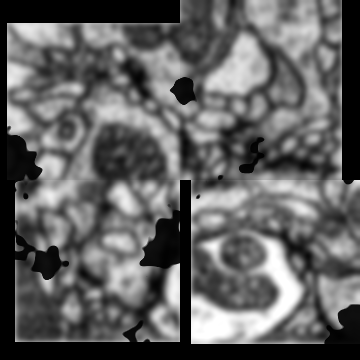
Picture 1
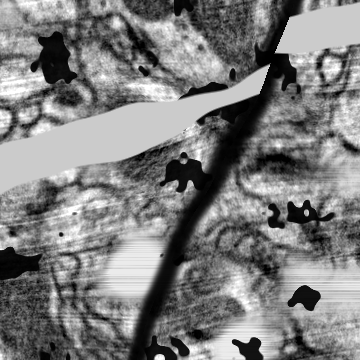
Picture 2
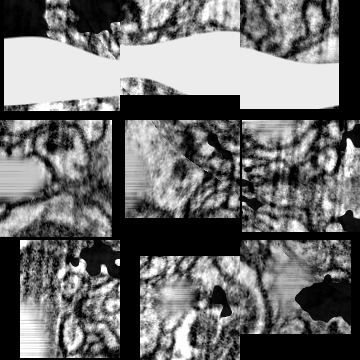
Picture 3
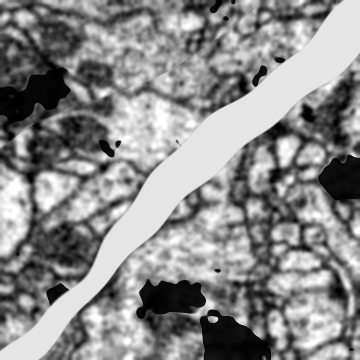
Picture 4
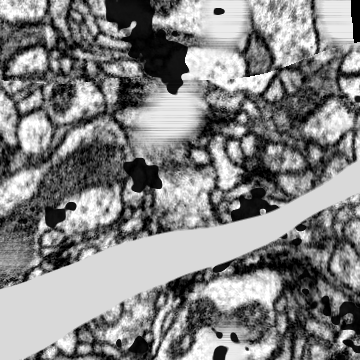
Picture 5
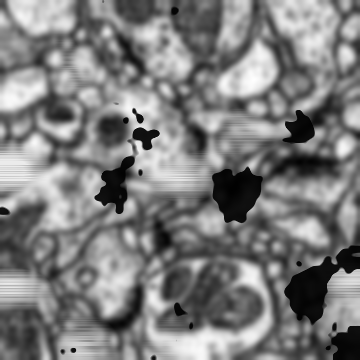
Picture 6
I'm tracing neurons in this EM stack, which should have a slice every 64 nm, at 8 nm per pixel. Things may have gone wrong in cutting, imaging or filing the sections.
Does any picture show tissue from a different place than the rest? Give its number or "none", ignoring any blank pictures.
4

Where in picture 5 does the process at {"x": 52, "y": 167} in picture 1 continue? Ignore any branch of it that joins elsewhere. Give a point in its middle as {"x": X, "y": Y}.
{"x": 36, "y": 132}

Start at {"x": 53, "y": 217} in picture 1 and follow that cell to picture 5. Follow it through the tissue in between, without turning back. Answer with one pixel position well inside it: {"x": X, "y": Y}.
{"x": 52, "y": 238}

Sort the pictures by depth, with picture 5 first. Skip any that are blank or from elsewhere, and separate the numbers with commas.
5, 3, 6, 2, 1

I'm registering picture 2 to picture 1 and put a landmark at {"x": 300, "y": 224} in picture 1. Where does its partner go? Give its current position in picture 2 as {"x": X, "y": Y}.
{"x": 273, "y": 247}

